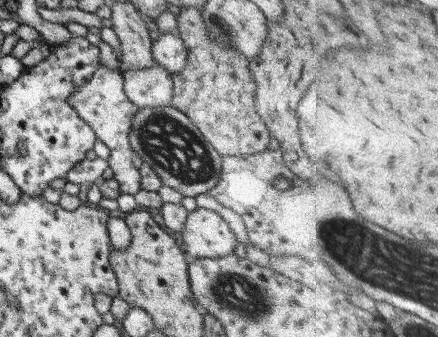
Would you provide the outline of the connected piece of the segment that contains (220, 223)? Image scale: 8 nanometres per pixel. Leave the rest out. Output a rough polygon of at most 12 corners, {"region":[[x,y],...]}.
{"region":[[202,207],[181,234],[189,259],[224,258],[238,245],[228,223]]}

